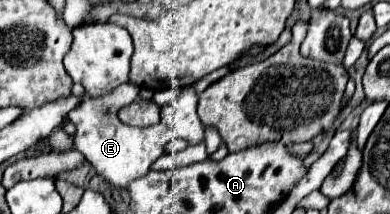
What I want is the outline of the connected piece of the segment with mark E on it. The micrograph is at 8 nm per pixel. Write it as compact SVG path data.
M126 82L114 90L114 94L104 94L102 98L88 98L82 102L76 110L68 114L68 120L76 126L74 134L74 148L88 160L88 164L94 166L94 170L106 178L114 186L126 188L134 178L150 172L150 164L162 156L164 146L172 138L184 138L188 146L194 146L198 142L204 142L204 128L200 124L200 118L196 114L198 96L194 88L186 88L176 104L168 104L161 107L162 118L159 123L148 128L132 128L118 120L116 112L130 104L136 98L136 86Z

